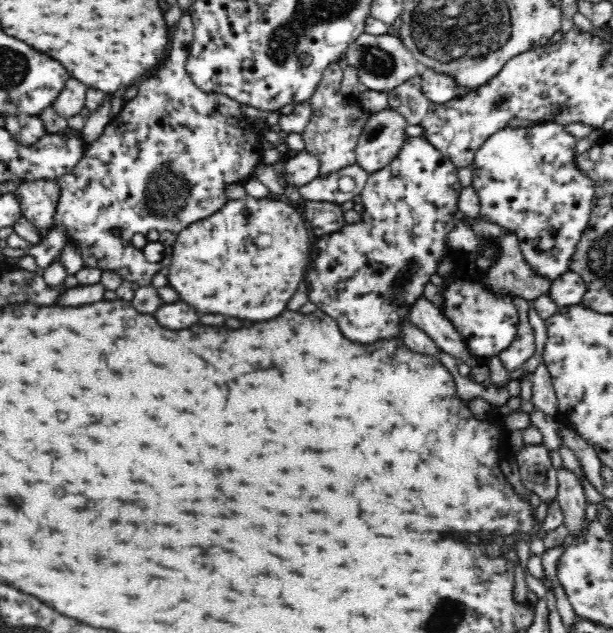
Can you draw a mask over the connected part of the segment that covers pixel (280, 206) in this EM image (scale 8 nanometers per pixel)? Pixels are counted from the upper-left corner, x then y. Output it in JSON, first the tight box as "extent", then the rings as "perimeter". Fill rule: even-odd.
{"extent":[168,197,311,321],"perimeter":[[[270,197],[229,200],[222,209],[206,219],[186,225],[178,243],[174,245],[172,263],[168,267],[168,283],[178,291],[180,299],[202,313],[218,313],[236,317],[242,321],[268,321],[278,317],[300,281],[305,279],[311,262],[311,244],[304,217],[291,205],[283,201],[270,201]]]}

